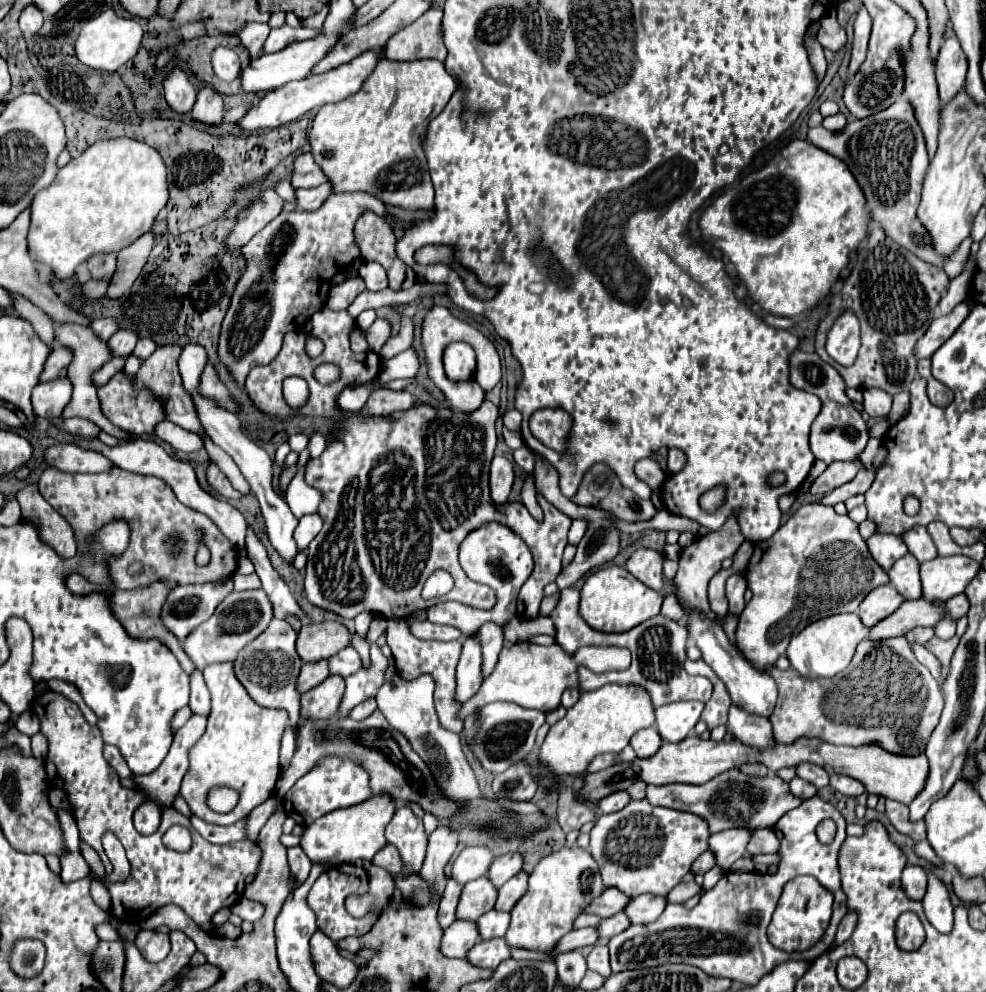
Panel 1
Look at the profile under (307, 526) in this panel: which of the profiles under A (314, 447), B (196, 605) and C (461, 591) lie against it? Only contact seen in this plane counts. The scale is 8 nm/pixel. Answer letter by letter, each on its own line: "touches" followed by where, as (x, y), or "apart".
A: apart
B: apart
C: touches (318, 531)

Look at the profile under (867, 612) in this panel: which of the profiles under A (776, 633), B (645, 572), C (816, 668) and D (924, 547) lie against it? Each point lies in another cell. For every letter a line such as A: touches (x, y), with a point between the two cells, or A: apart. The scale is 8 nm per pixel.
A: touches (868, 593)
B: apart
C: touches (862, 621)
D: apart

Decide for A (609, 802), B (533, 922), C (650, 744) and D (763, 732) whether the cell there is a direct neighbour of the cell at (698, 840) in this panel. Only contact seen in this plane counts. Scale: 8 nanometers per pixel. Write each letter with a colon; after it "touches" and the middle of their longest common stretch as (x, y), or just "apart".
A: touches (617, 810)
B: touches (598, 867)
C: apart
D: apart

